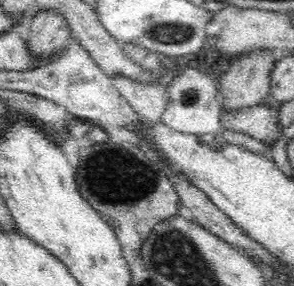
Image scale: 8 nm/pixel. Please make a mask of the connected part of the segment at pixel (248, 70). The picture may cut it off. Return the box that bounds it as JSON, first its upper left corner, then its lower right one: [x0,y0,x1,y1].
[220,49,278,111]

